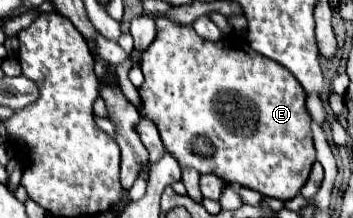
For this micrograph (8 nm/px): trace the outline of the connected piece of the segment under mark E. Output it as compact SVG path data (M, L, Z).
M165 16L155 18L155 24L157 36L139 62L145 80L137 88L141 98L137 110L155 122L165 150L177 156L181 168L193 168L199 174L211 172L229 184L239 184L283 202L297 196L317 158L311 116L305 108L305 90L293 74L281 64L253 52L241 36L209 42L199 38L191 26L181 26Z

